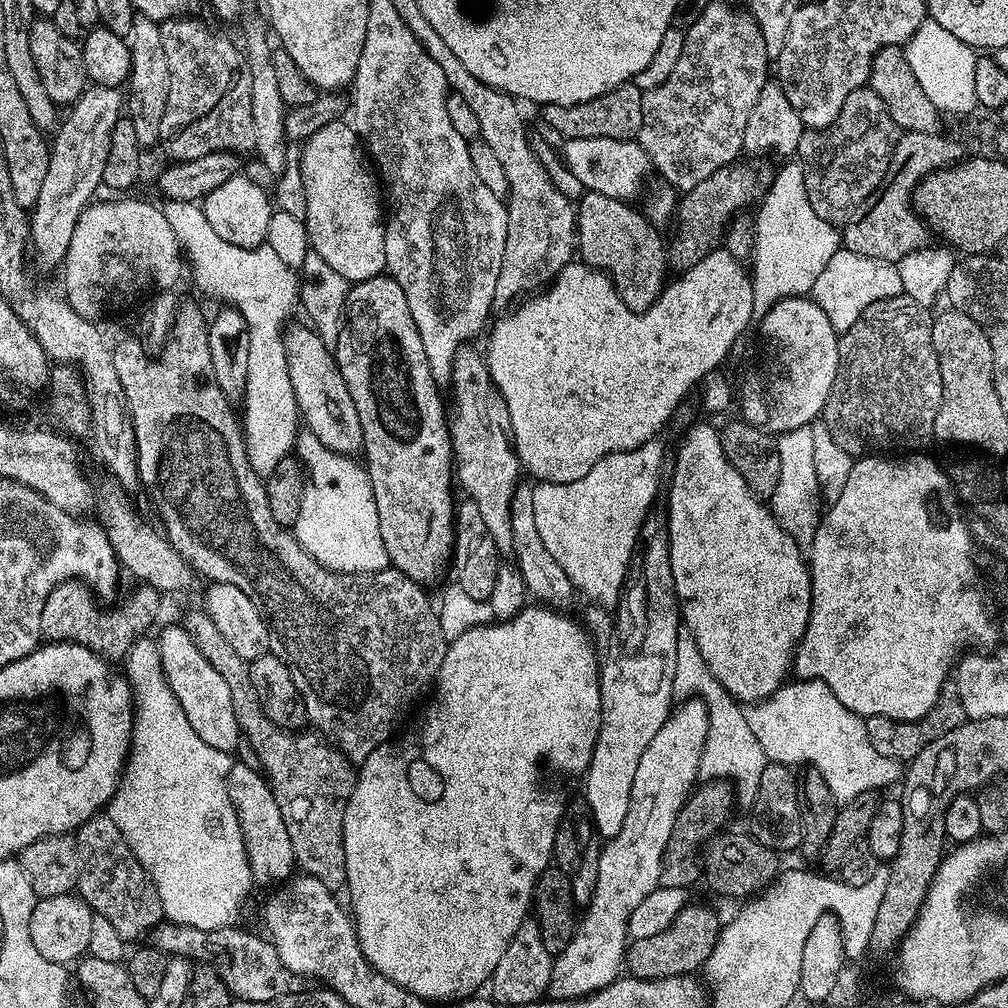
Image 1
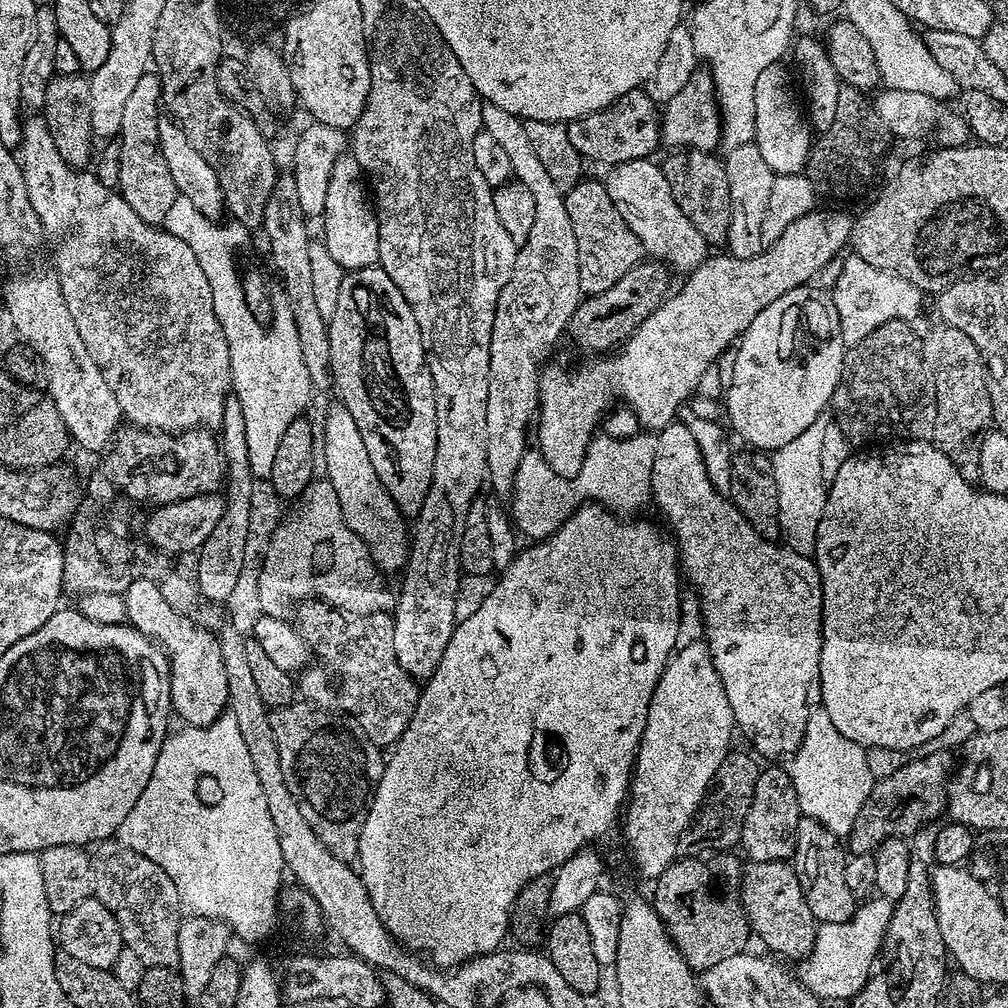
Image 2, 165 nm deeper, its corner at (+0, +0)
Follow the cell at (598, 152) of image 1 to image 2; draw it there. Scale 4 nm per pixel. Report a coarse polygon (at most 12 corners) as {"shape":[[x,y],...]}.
{"shape":[[655,159],[603,177],[651,259],[687,274],[710,246]]}

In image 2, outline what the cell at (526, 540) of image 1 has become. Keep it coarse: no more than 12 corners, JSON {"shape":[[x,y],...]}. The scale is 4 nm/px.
{"shape":[[517,116],[481,127],[534,194],[498,294],[486,386],[487,483],[512,495],[540,359],[582,299],[564,192]]}

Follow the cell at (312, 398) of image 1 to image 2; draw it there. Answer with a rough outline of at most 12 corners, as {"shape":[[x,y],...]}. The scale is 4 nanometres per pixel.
{"shape":[[350,410],[324,416],[322,468],[381,573],[408,563],[410,528]]}

